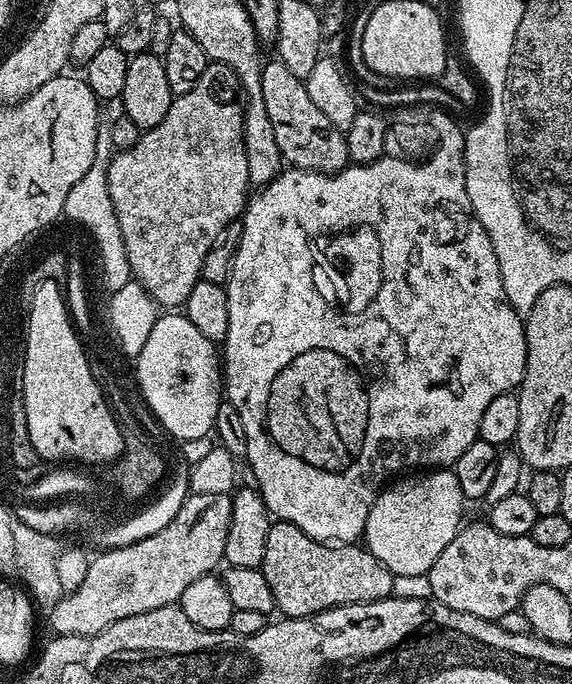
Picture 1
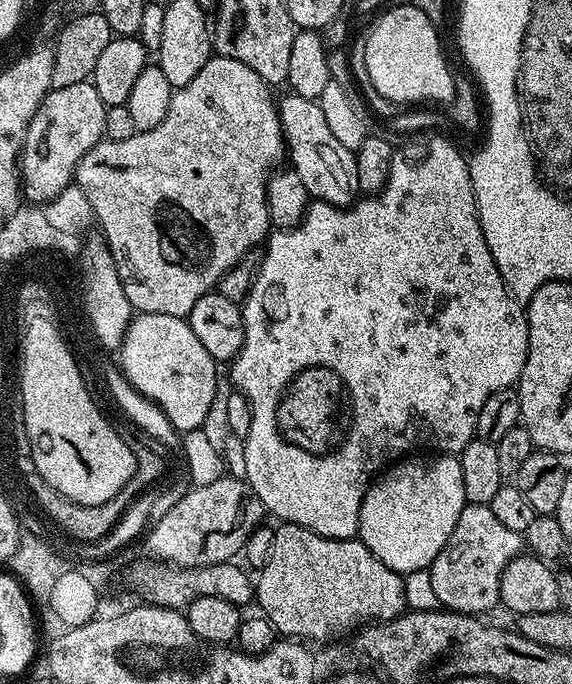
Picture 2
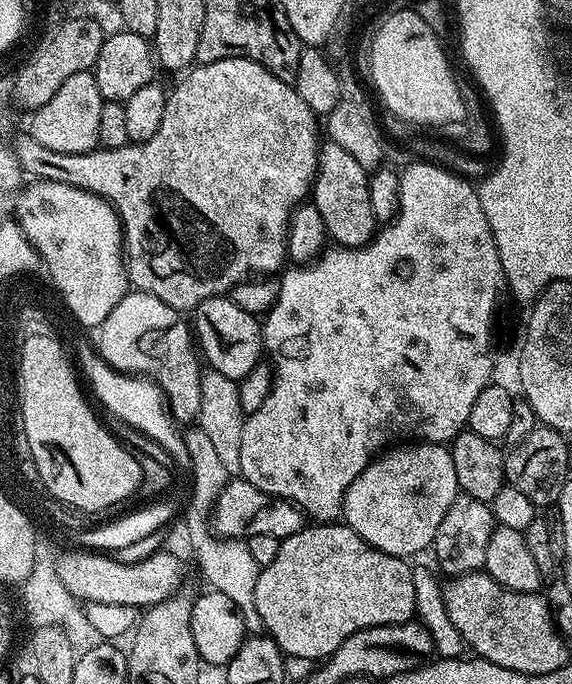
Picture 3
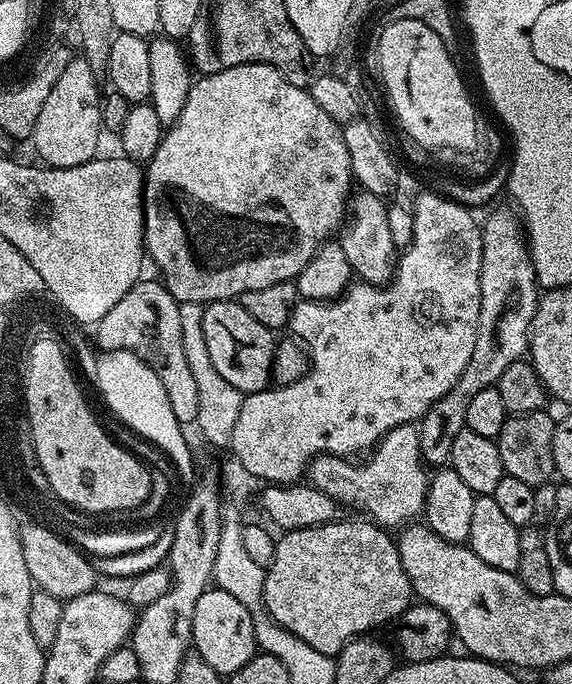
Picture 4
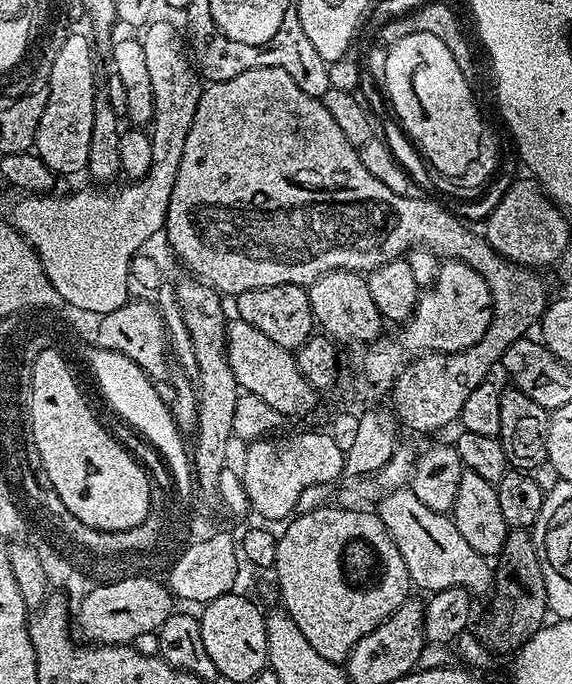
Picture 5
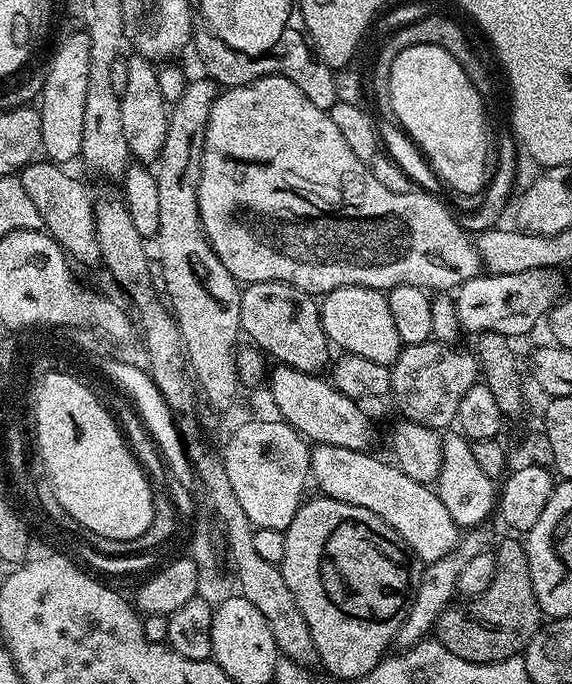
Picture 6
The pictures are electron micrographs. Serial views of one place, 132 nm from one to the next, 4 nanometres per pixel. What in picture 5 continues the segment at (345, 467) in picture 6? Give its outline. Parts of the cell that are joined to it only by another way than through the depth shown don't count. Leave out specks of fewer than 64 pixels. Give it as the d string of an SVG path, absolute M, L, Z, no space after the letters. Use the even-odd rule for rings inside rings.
M405 486L383 496L378 503L378 515L394 538L406 562L408 579L413 585L425 588L425 593L441 592L447 588L466 588L479 594L493 587L494 572L488 569L489 561L480 556L458 534L458 526L451 515L430 510Z

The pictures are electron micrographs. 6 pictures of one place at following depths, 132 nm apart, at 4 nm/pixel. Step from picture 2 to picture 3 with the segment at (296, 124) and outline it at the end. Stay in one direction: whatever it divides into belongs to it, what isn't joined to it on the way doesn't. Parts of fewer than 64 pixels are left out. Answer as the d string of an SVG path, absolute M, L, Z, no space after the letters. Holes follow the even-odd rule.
M321 143L310 200L322 216L327 235L341 248L360 248L378 231L374 210L370 210L368 177L366 169L358 166L357 160L347 150L342 150L342 146Z

